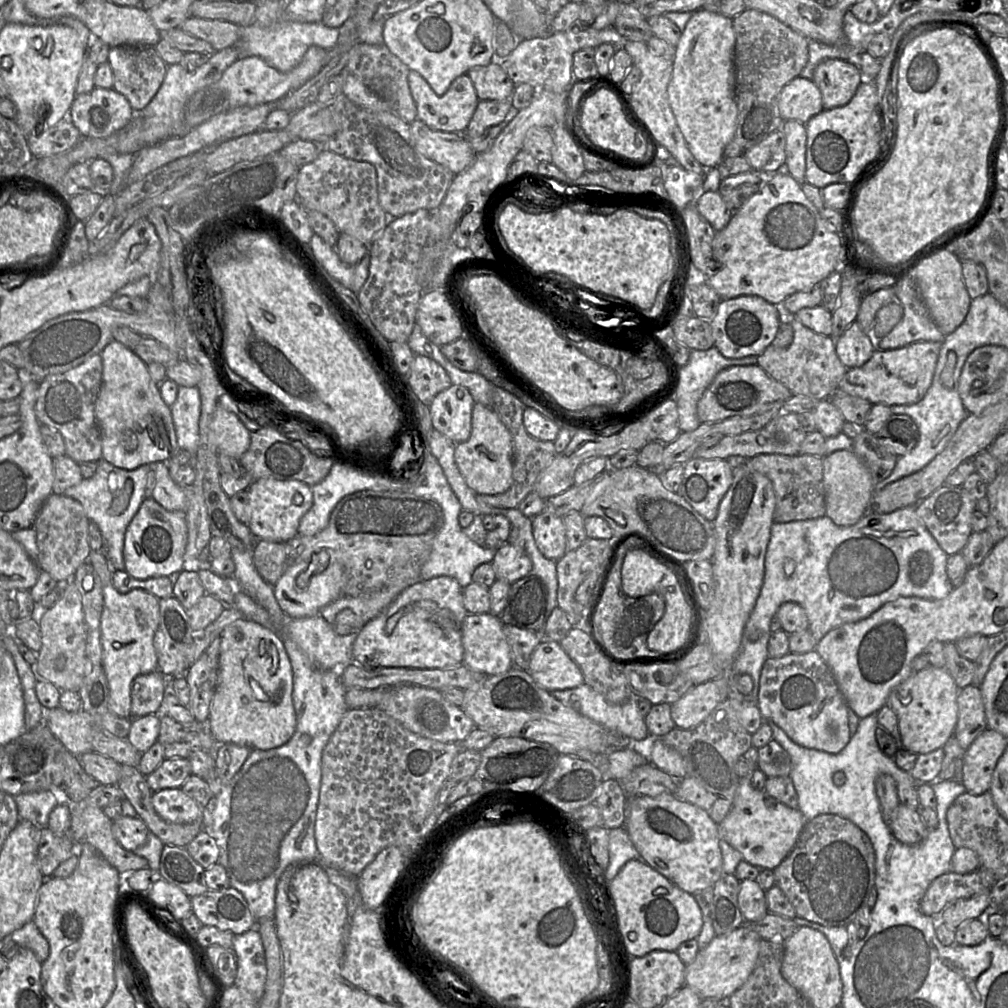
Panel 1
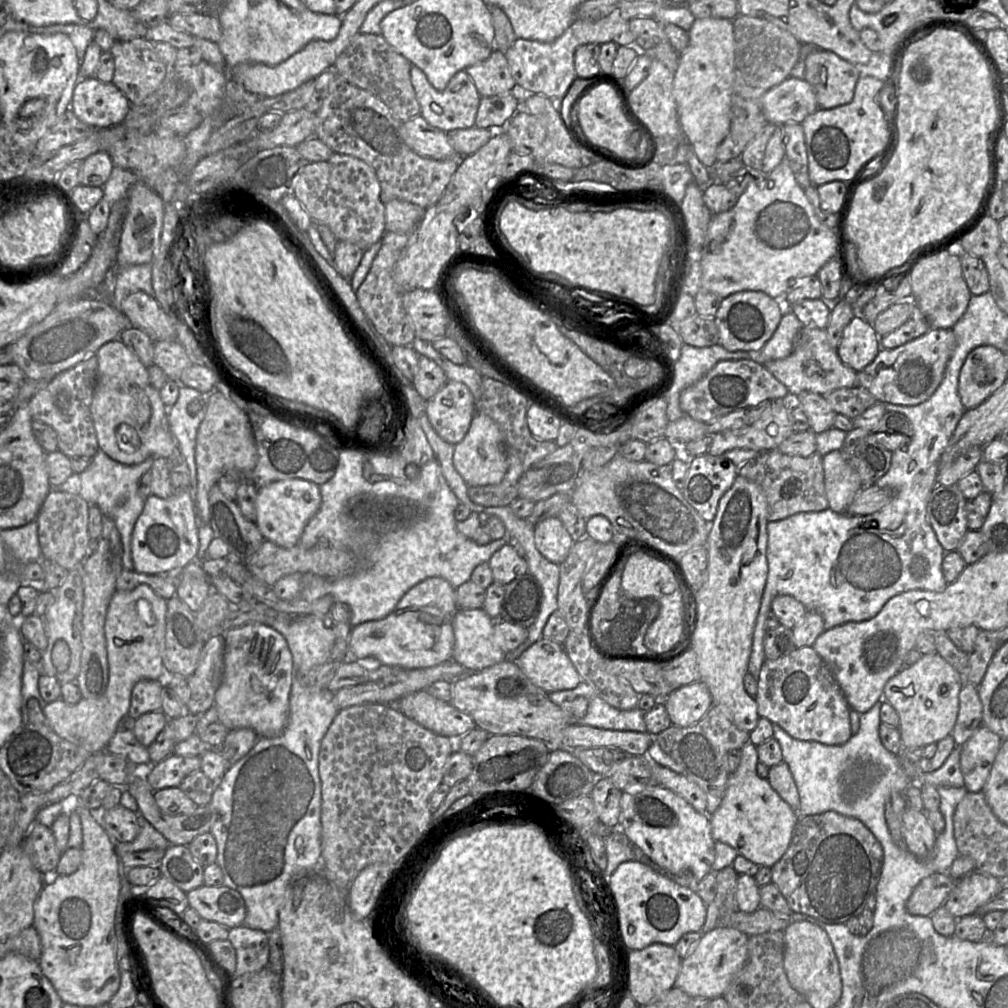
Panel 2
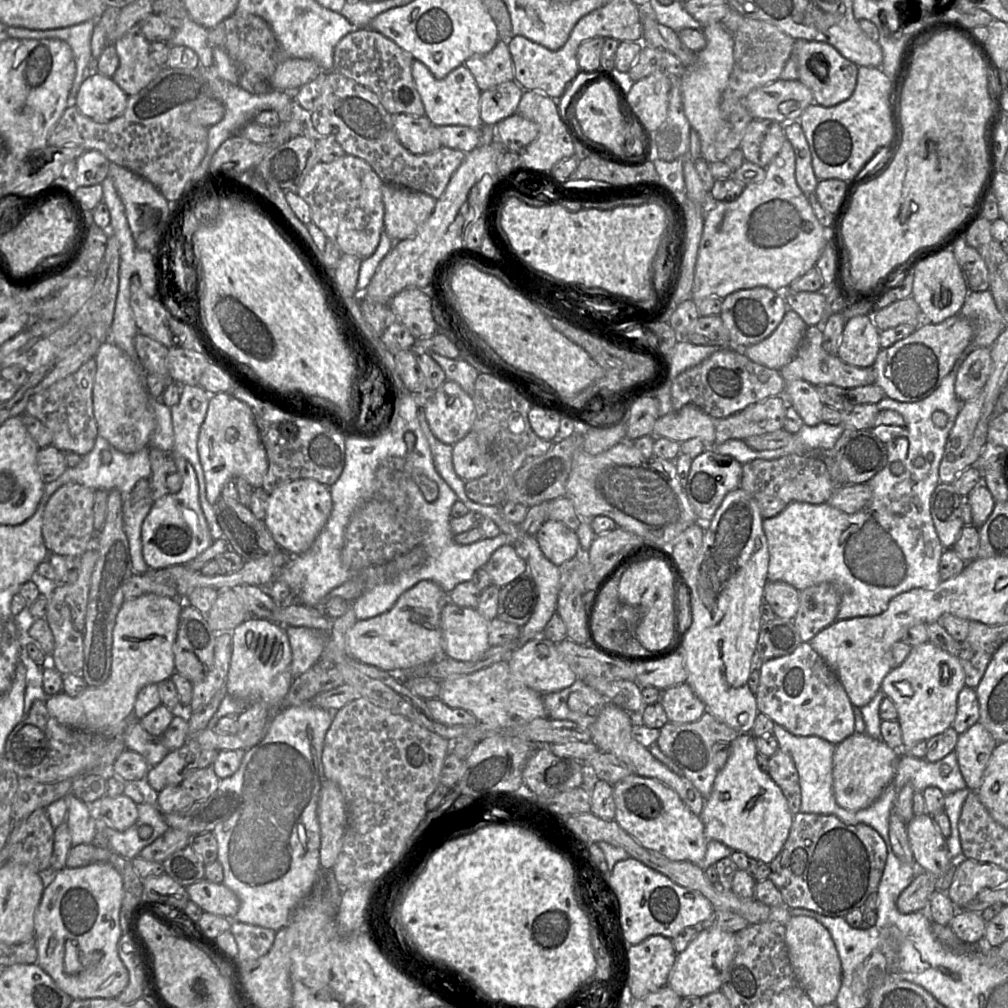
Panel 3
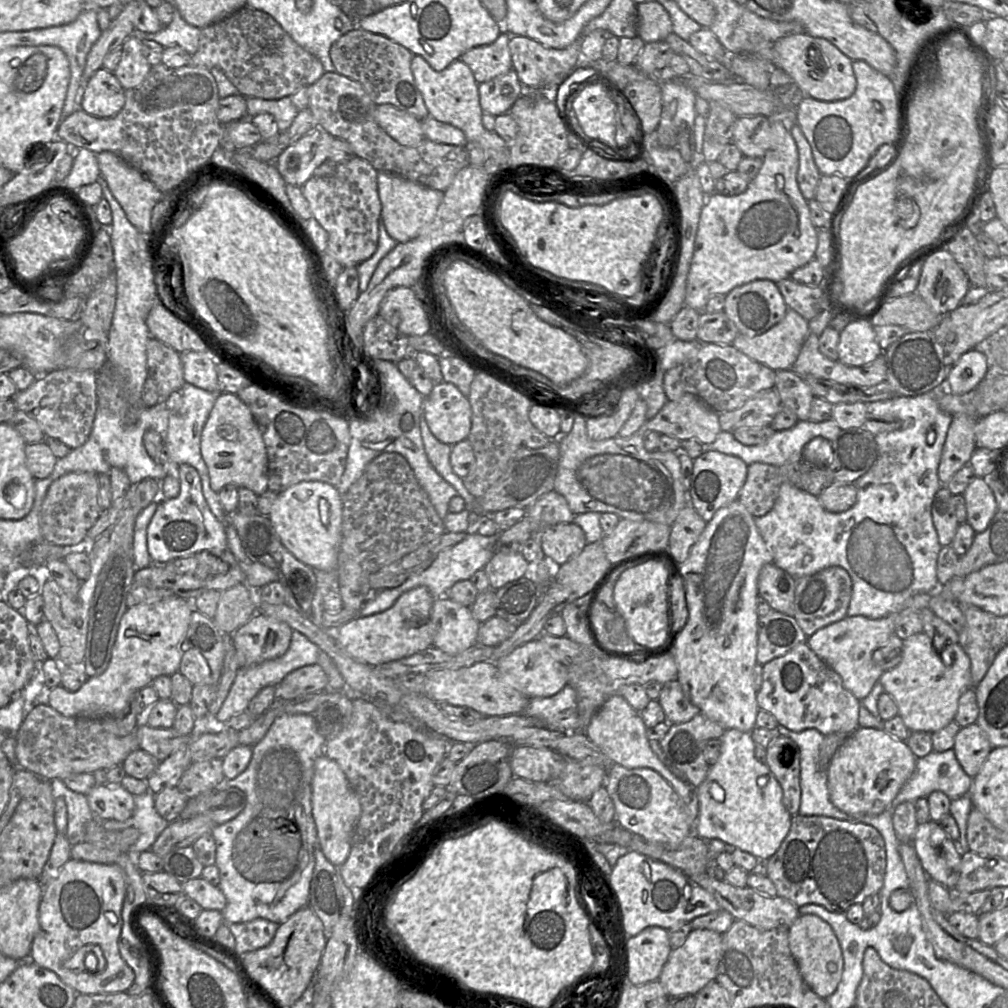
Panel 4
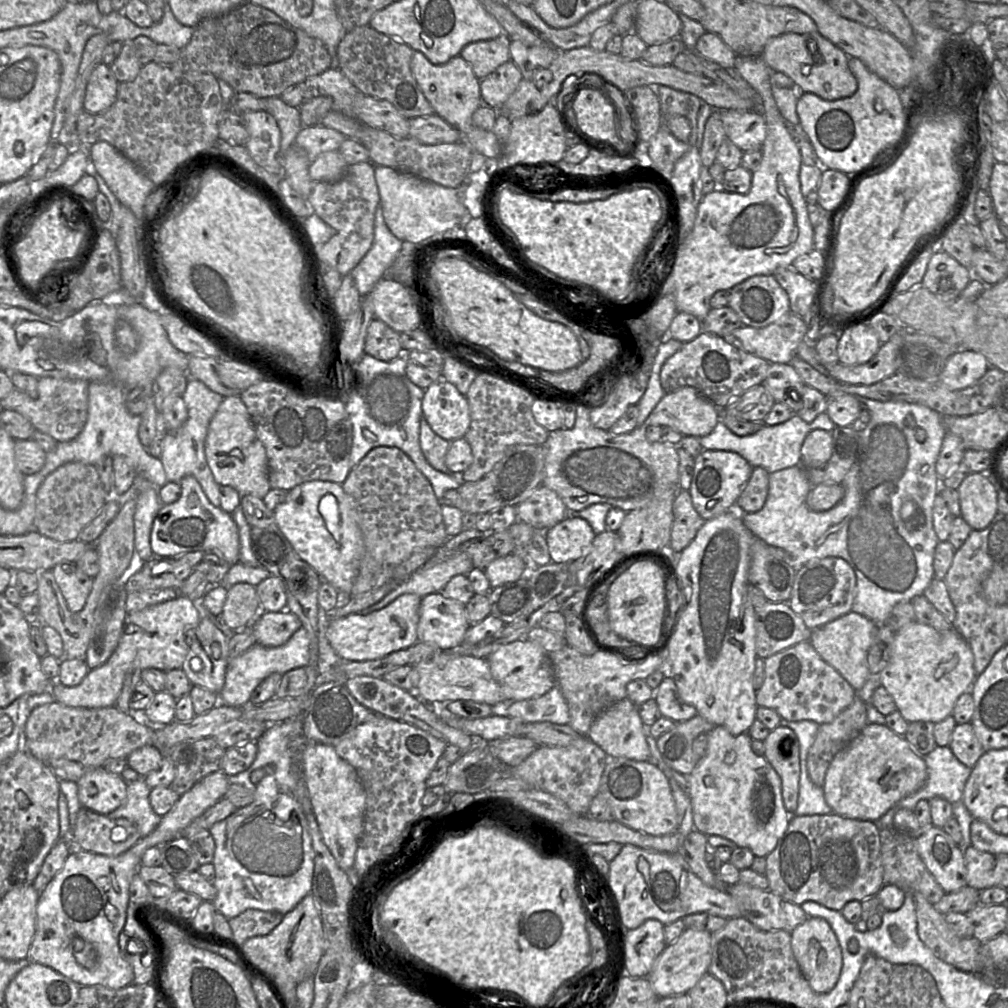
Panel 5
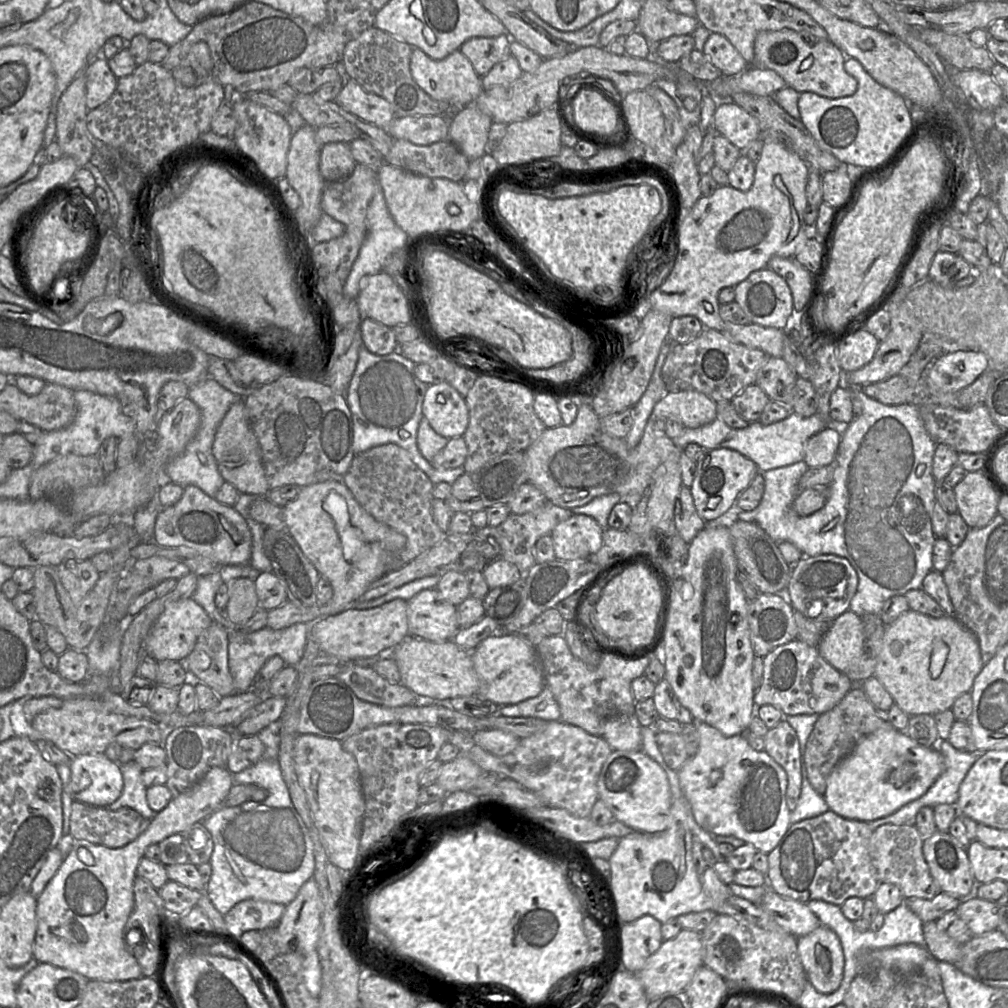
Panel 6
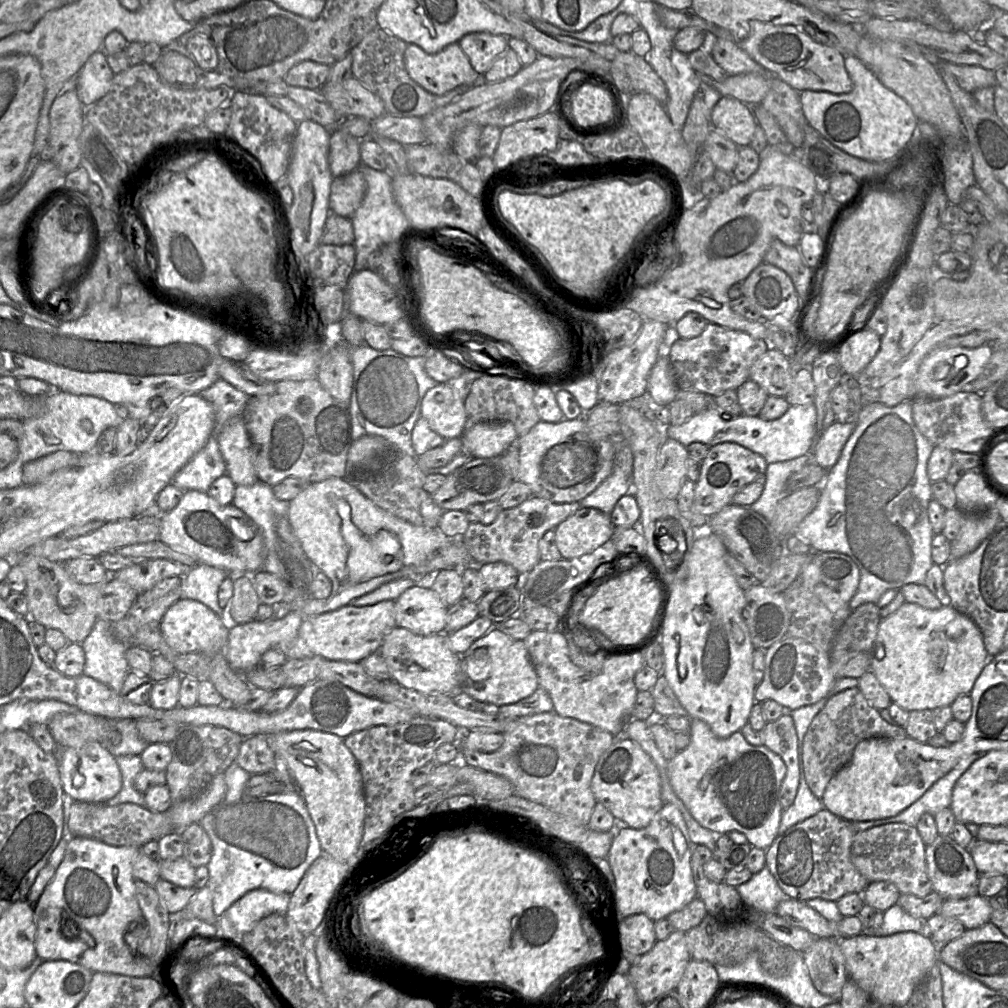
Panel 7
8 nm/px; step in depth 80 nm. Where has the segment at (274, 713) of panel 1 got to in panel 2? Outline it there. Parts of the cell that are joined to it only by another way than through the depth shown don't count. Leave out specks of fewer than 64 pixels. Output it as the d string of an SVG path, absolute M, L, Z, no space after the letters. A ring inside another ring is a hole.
M249 623L224 634L224 668L214 697L218 721L229 731L250 728L259 737L282 734L289 718L293 657L285 637L264 623Z

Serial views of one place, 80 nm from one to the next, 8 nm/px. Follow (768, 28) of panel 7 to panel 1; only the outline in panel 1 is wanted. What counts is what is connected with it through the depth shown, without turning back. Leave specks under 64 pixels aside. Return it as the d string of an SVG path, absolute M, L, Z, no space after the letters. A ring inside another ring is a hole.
M827 59L816 66L812 80L821 92L823 109L832 109L850 102L862 74L855 61Z

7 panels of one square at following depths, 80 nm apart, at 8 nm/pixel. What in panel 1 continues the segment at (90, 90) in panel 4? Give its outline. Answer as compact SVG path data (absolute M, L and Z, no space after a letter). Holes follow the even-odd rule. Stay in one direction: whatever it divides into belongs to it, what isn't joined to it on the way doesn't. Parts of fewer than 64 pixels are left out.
M94 87L90 92L76 95L70 115L82 138L101 138L126 126L136 111L115 89Z

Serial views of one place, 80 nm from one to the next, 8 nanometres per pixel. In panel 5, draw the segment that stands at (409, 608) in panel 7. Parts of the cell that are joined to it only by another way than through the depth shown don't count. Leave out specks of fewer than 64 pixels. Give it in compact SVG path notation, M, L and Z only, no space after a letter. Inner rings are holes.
M442 592L424 596L419 608L418 642L440 649L458 648L470 627L465 605L447 598Z

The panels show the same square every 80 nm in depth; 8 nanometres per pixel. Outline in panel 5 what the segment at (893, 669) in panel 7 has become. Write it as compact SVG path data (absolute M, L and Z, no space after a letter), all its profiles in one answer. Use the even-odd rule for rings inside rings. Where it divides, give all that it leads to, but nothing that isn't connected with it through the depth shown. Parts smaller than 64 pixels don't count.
M915 621L895 631L889 662L877 677L908 723L923 721L936 724L952 714L957 699L970 691L977 675L973 652L955 628L938 631ZM939 666L944 674L936 679L934 673Z

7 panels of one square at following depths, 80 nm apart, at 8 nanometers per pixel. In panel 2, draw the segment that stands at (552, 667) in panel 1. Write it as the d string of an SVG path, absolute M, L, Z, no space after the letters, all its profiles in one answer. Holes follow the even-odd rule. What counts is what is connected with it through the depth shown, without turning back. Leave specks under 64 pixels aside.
M543 637L516 662L528 679L546 693L571 690L582 682L563 646Z

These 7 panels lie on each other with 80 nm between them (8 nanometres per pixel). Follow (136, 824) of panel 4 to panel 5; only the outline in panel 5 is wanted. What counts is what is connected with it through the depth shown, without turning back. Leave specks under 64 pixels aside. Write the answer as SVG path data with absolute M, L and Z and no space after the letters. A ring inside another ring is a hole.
M143 777L127 783L126 800L108 817L132 820L137 823L141 838L149 835L161 821L161 816L155 813L150 804L150 792L151 788Z

